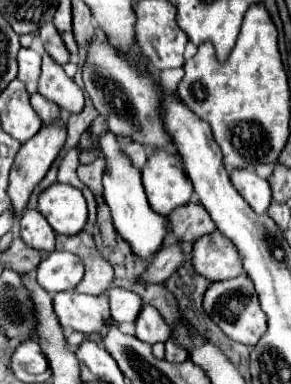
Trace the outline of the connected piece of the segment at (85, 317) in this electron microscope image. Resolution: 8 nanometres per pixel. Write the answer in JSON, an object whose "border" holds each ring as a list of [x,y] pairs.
{"border":[[[64,291],[54,295],[54,311],[62,327],[70,327],[82,335],[104,333],[112,321],[108,295],[80,295],[76,291]]]}

